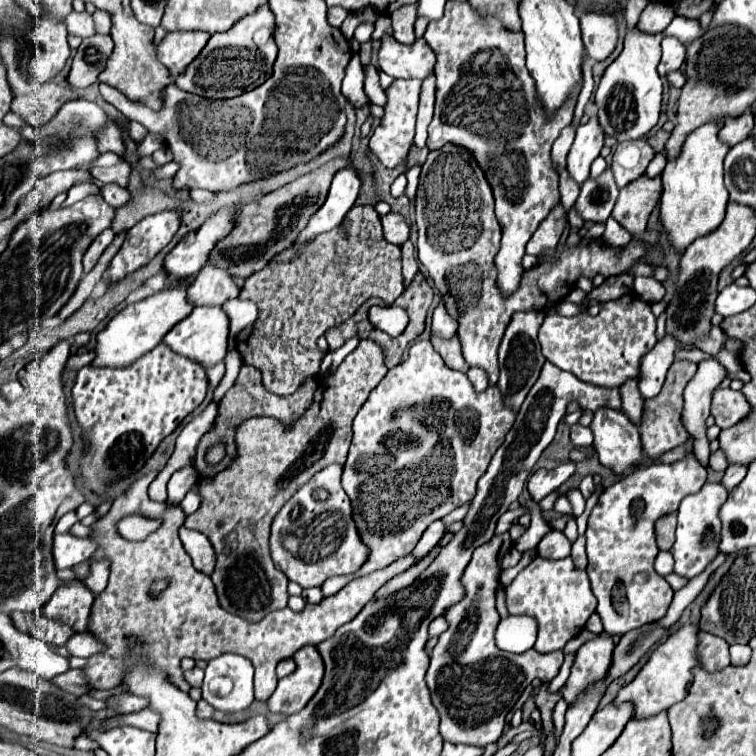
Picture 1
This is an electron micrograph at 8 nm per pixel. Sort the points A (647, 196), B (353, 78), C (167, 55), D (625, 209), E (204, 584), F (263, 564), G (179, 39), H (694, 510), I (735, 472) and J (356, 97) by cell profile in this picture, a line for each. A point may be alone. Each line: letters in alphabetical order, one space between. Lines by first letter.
A D
B J
C G
E
F
H
I

